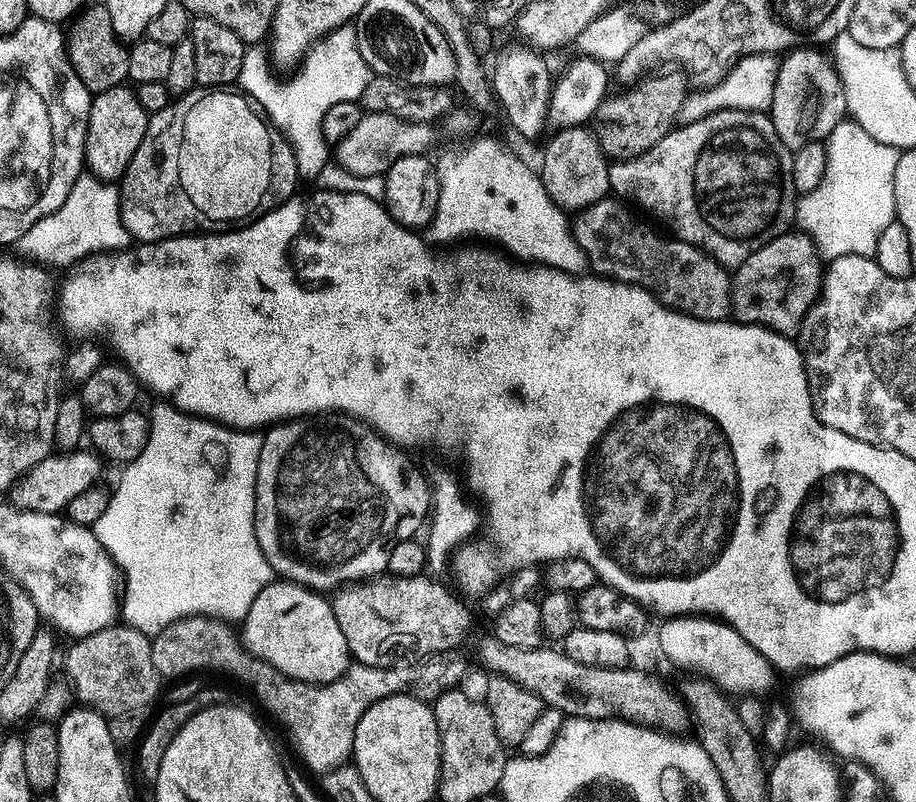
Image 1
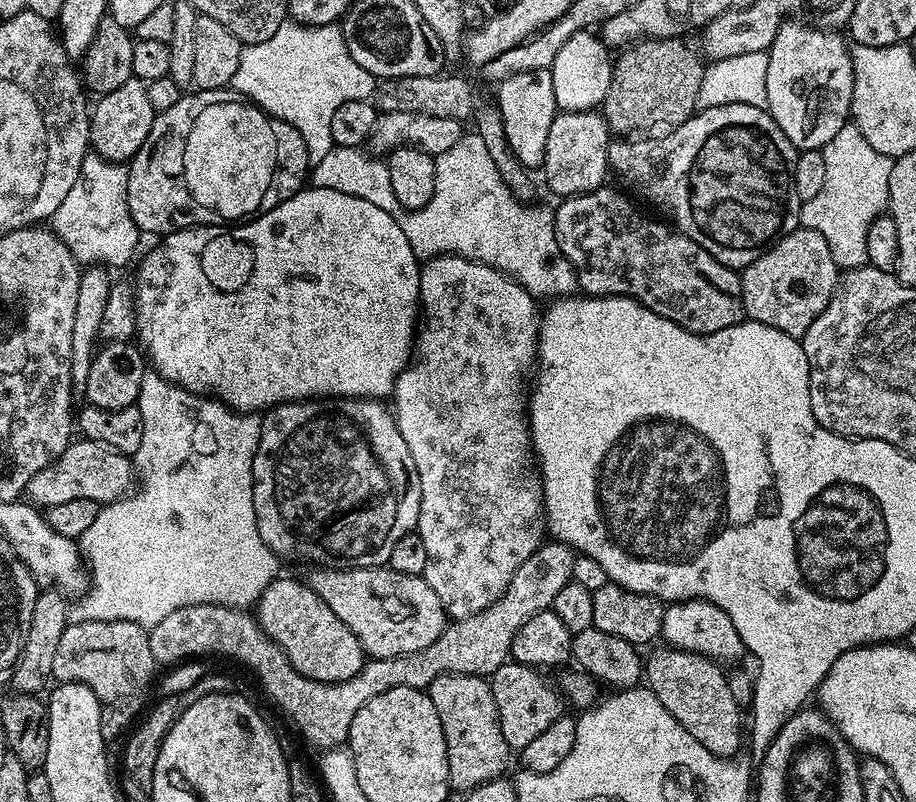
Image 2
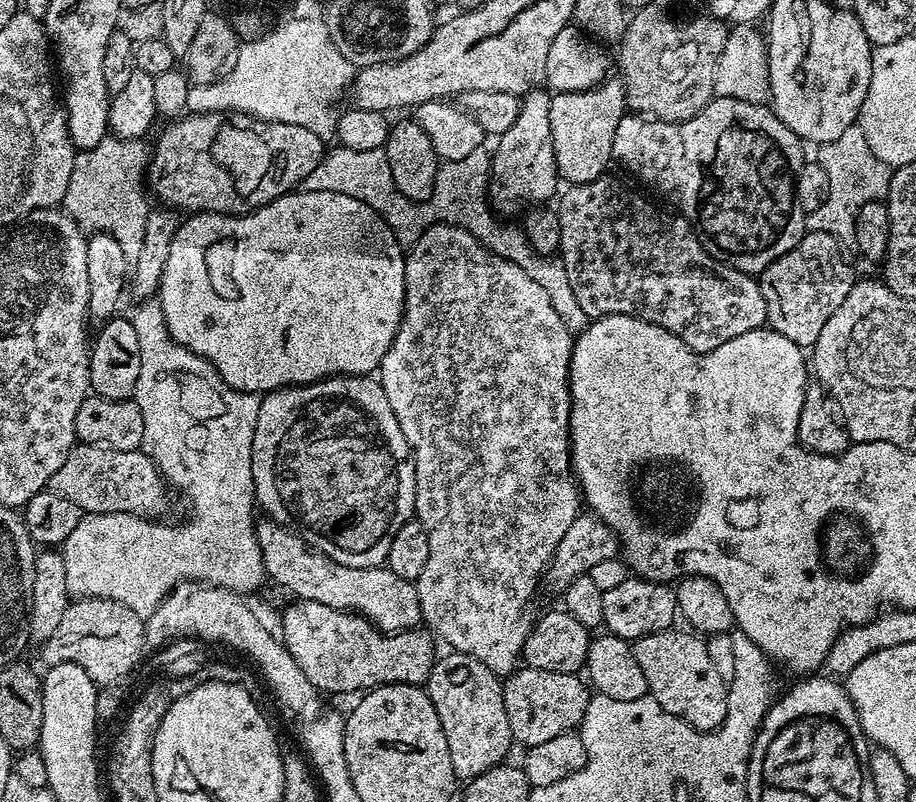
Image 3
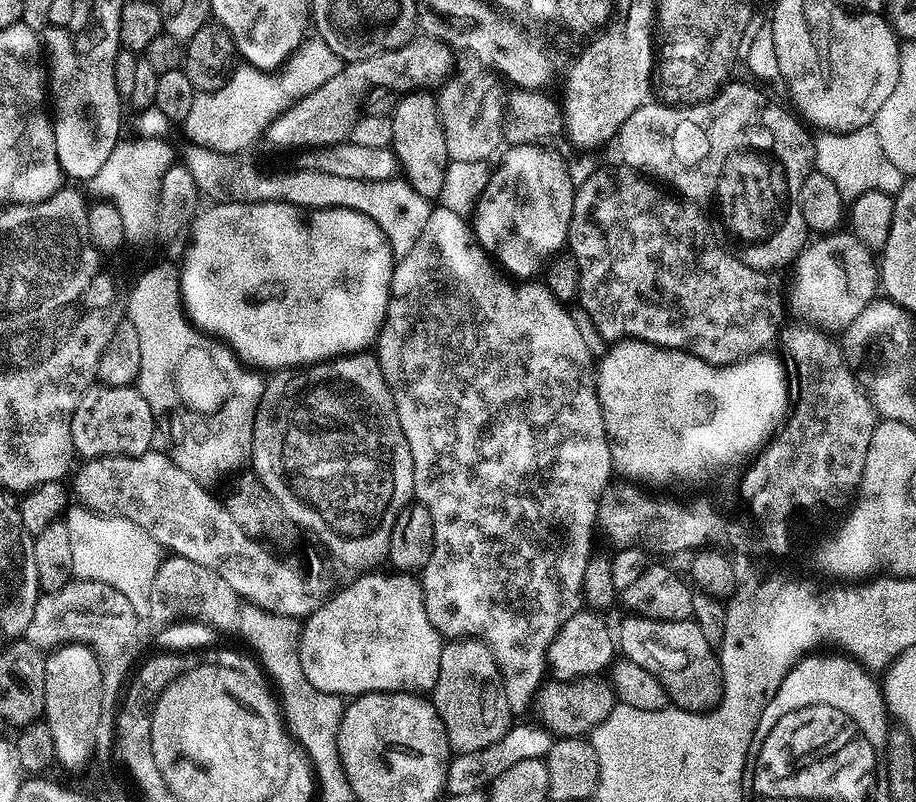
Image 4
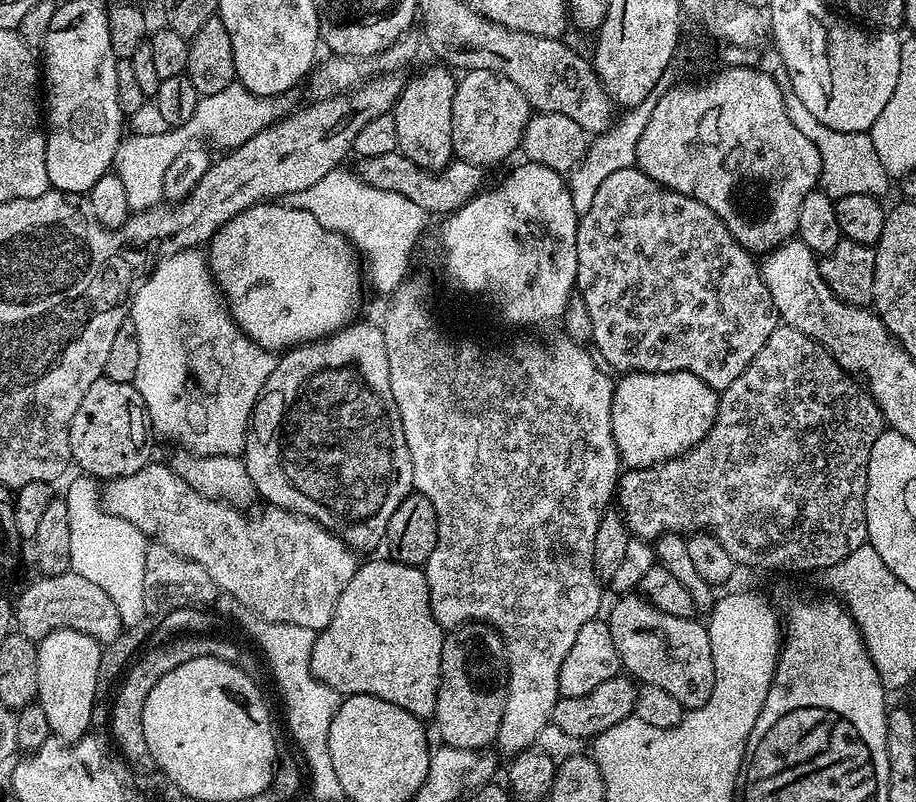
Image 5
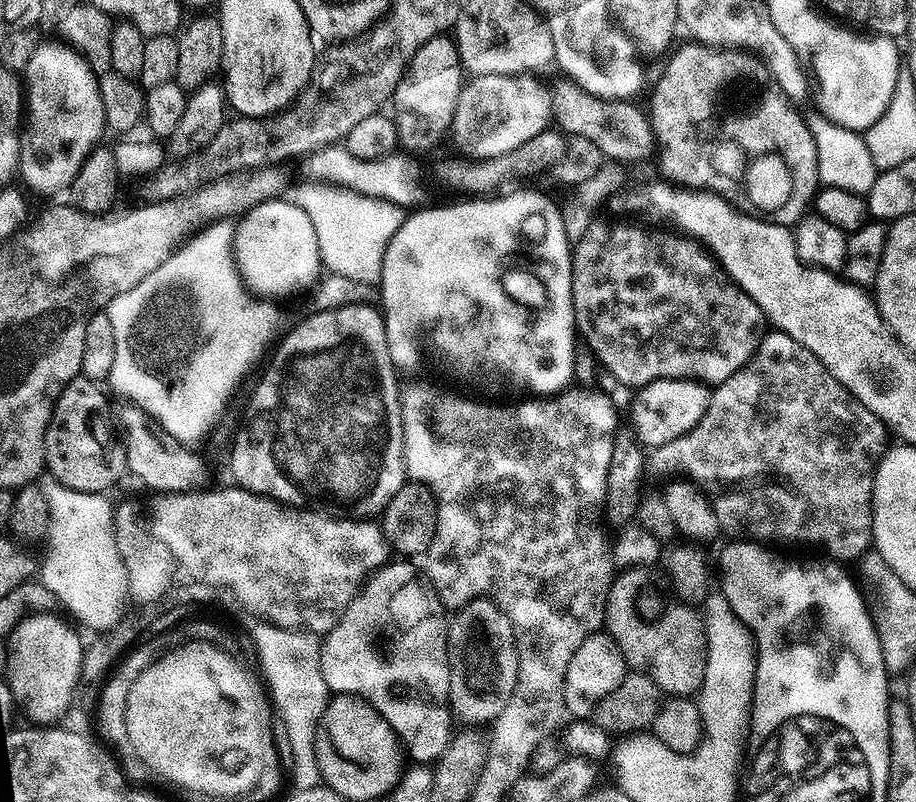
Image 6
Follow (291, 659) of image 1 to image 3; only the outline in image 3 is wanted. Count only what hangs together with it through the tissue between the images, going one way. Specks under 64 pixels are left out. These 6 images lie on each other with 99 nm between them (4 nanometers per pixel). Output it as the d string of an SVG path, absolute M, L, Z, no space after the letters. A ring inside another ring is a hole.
M293 599L291 603L282 612L282 642L288 647L294 662L302 666L302 674L306 674L317 693L359 693L361 690L378 688L382 684L420 686L427 681L430 670L438 659L438 651L432 645L433 637L427 631L409 630L389 634L373 626L365 616L354 612L343 612L322 606L322 602L309 600Z

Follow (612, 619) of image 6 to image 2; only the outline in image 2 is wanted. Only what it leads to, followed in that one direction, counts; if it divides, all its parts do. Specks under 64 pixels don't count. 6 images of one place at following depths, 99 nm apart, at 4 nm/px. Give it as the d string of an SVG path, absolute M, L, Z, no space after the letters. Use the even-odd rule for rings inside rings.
M660 646L660 649L649 660L647 657L646 688L647 691L655 694L656 700L662 702L662 706L666 710L670 710L670 714L674 718L678 718L678 722L691 736L698 742L702 742L702 746L706 746L706 750L710 750L710 754L732 758L737 755L736 751L740 748L740 712L742 712L742 705L734 702L734 694L730 694L725 669L720 668L723 667L708 656L699 656L696 652L687 652L681 648Z

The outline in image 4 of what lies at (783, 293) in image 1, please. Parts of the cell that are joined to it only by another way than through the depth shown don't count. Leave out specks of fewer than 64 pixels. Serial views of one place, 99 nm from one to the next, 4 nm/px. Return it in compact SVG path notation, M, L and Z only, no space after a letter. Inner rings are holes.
M840 231L817 235L816 241L805 243L794 261L796 281L788 288L788 308L796 312L795 319L825 334L847 328L878 292L878 264L873 253L851 231Z

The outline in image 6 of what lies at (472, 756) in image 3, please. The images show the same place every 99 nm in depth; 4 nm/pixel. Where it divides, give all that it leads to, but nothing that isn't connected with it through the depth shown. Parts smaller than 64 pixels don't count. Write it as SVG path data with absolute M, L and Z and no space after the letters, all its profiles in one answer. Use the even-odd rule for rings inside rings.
M471 600L448 621L449 709L464 726L491 725L506 710L518 682L518 650L510 618L492 600Z

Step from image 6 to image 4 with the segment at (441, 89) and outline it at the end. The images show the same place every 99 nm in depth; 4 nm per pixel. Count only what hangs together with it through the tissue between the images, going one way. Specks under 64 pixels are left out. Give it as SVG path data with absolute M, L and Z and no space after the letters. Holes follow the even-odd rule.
M412 90L407 96L401 96L396 101L391 113L394 126L394 138L392 139L392 153L396 155L396 163L403 179L407 180L412 190L420 196L424 202L435 201L442 190L442 182L446 182L446 170L450 163L446 150L446 134L440 121L440 115L436 110L436 97L428 90Z

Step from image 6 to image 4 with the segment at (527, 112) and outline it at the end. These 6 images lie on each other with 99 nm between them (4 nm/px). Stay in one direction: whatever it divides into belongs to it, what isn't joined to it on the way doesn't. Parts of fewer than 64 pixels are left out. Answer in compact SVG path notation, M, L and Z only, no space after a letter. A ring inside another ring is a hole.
M480 70L484 72L468 72L465 76L459 76L459 74L453 75L451 78L444 81L443 84L439 85L438 91L435 93L436 97L436 110L440 115L440 121L444 127L444 133L446 134L446 150L448 151L449 161L455 162L461 166L467 166L467 164L476 164L479 160L488 160L492 155L495 157L497 155L496 147L499 146L500 140L502 144L502 119L504 116L504 111L506 108L505 101L502 97L502 92L500 96L500 88L496 85L498 82L497 77L493 75L491 71Z

